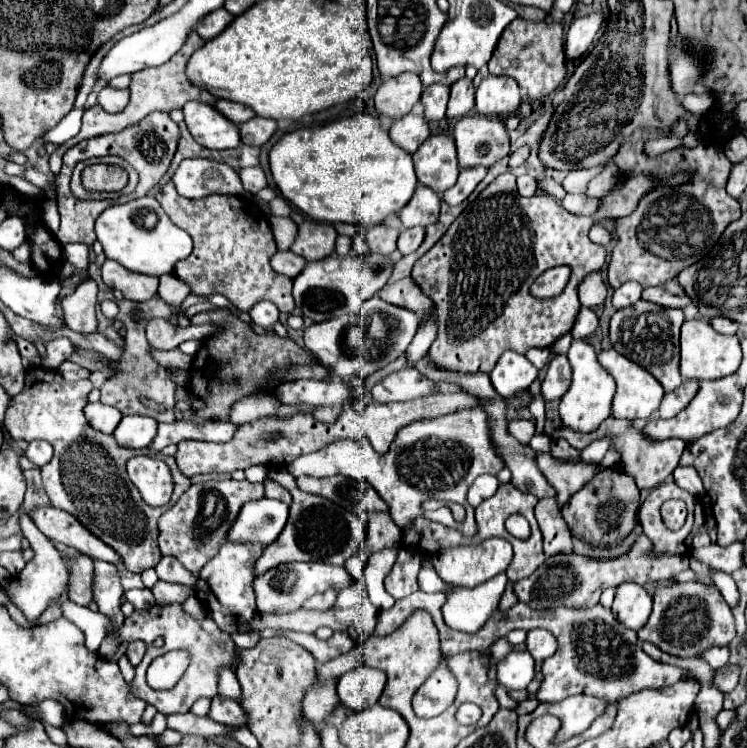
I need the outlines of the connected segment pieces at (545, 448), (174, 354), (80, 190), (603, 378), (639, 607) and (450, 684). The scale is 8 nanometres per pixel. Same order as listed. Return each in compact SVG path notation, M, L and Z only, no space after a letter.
M542 432L539 435L533 436L529 443L529 446L535 452L550 453L550 444L551 444L550 437L545 432Z
M153 350L153 358L163 366L175 366L175 368L181 368L181 370L189 370L191 362L193 362L193 356L187 356L183 354L181 350L169 350L169 352L163 352L163 350Z
M85 160L75 166L73 178L71 178L71 192L73 192L77 198L81 198L81 200L101 200L101 198L89 198L89 192L87 192L87 190L83 188L83 184L81 184L81 172L83 172L85 166L90 165L93 165L93 160Z
M573 340L567 352L567 358L573 368L573 382L571 388L565 392L559 404L559 414L565 426L571 430L593 432L597 426L611 416L611 398L615 394L615 380L613 376L599 364L595 348L587 340Z
M621 584L613 602L613 614L623 626L637 632L647 624L647 618L651 614L651 602L653 600L643 586Z
M445 660L437 670L423 682L423 686L413 696L413 710L419 718L433 718L445 712L457 696L458 683L451 670L445 666Z

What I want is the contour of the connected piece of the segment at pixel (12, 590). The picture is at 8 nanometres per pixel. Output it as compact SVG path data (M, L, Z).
M27 514L21 518L21 528L23 528L25 538L31 544L37 544L39 546L39 554L31 562L27 562L27 566L23 568L21 574L11 576L11 580L9 580L7 588L5 588L5 594L23 612L23 616L29 622L35 622L47 610L47 606L49 606L51 600L63 596L63 592L67 590L69 572L67 572L67 566L63 562L63 556L55 550L55 546L49 540L45 540L45 536L37 530L37 526L33 524L33 520Z

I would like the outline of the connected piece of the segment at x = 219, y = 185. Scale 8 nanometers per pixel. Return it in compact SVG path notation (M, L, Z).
M209 158L183 160L173 174L173 184L185 198L205 198L209 194L243 194L239 174L231 166Z

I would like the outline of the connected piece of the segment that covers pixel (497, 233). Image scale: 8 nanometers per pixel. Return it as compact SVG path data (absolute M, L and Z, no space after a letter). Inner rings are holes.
M505 172L497 176L449 226L443 238L413 266L413 280L417 286L435 302L437 318L439 318L439 336L437 342L429 348L429 358L437 362L437 366L449 366L449 370L465 370L465 372L491 372L497 364L497 358L505 350L513 350L525 354L531 348L549 348L557 338L569 334L575 318L579 314L581 302L577 296L579 282L593 270L601 270L605 266L607 254L603 248L589 242L589 230L593 224L613 222L617 218L629 216L639 200L649 192L661 188L661 180L653 174L637 174L627 184L625 190L617 194L609 194L599 200L599 208L591 216L575 216L567 212L559 202L549 194L535 194L531 198L523 198L517 194L515 176ZM555 266L569 266L571 276L565 290L553 298L535 298L529 288L539 274Z

